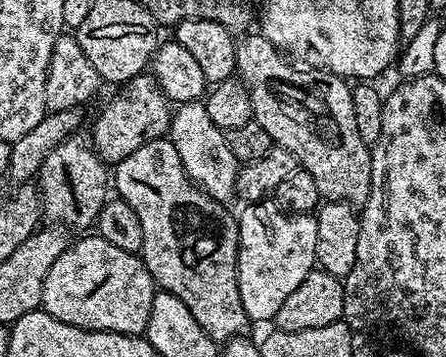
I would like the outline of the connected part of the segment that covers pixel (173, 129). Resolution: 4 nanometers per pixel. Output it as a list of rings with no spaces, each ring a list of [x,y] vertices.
[[[204,102],[179,103],[173,109],[172,123],[168,125],[166,135],[169,142],[178,148],[178,156],[182,160],[182,168],[190,176],[190,180],[204,190],[216,202],[227,203],[228,197],[236,194],[236,177],[241,168],[234,152],[230,152],[228,134],[214,120],[210,120],[210,112],[206,112]]]

